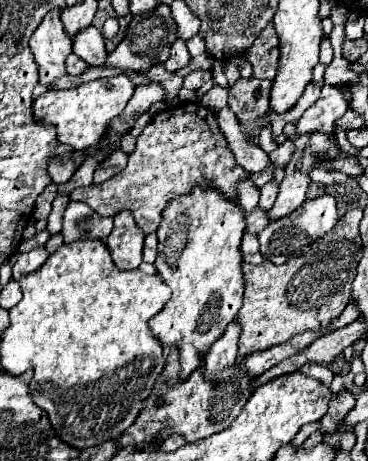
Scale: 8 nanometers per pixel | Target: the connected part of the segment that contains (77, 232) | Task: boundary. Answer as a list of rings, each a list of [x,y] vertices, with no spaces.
[[[69,201],[63,219],[63,237],[65,243],[83,241],[83,239],[105,239],[113,229],[113,219],[103,217],[93,211],[89,205],[79,201]]]

